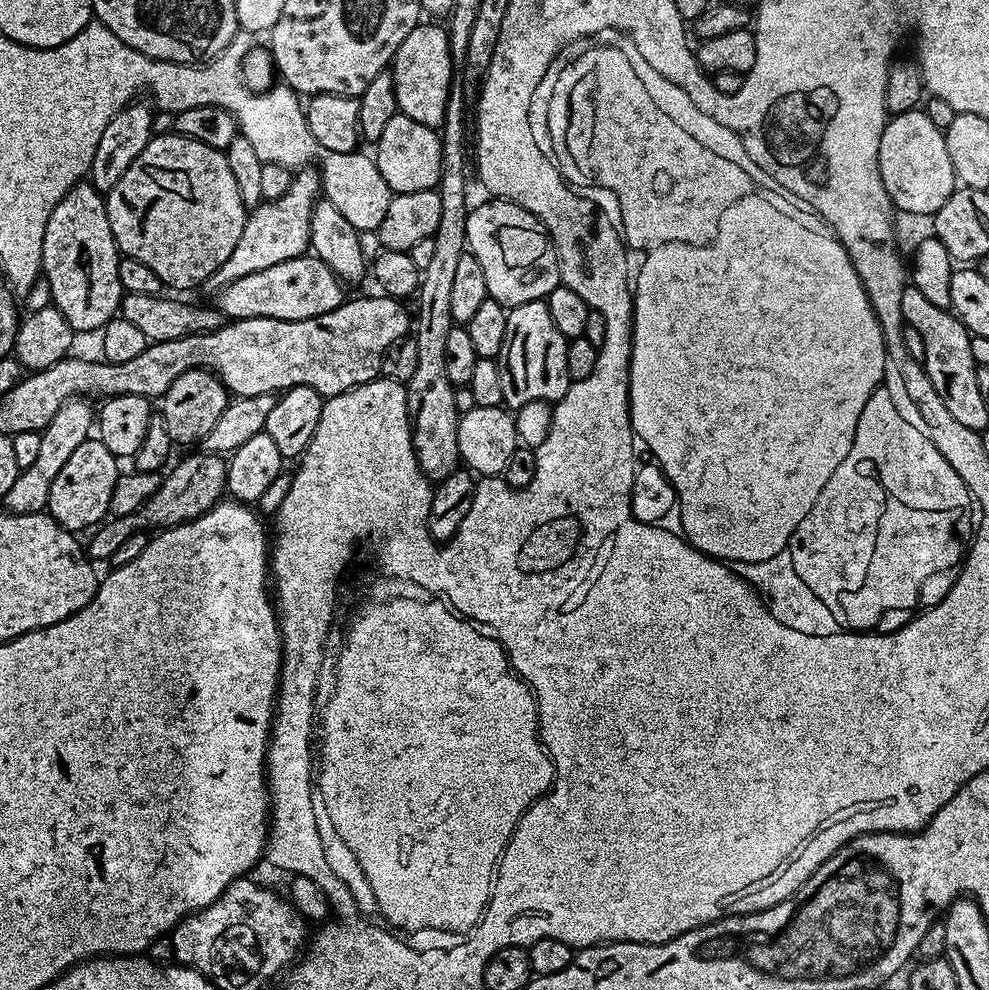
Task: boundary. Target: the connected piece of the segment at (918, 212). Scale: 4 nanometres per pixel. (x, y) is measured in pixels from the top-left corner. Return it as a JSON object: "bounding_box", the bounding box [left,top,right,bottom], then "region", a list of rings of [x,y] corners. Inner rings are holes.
{"bounding_box":[878,110,958,218],"region":[[[924,110],[903,112],[897,116],[892,116],[891,119],[885,123],[882,134],[880,135],[880,141],[878,142],[878,170],[882,174],[882,182],[886,186],[886,194],[892,200],[893,205],[895,205],[899,211],[901,208],[902,211],[909,212],[912,216],[925,216],[925,218],[931,217],[942,206],[942,202],[946,202],[946,198],[950,198],[950,194],[955,192],[958,187],[956,175],[950,166],[950,154],[946,154],[946,142],[944,141],[943,131],[938,126],[934,126],[934,122],[930,122],[928,113]]]}

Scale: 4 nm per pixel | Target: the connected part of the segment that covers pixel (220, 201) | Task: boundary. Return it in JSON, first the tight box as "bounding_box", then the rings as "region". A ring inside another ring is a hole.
{"bounding_box":[106,134,246,289],"region":[[[175,134],[153,135],[142,154],[130,162],[126,174],[118,178],[118,186],[107,192],[106,203],[116,247],[124,256],[138,258],[138,262],[150,266],[169,289],[203,285],[210,274],[234,254],[246,219],[246,209],[234,183],[234,174],[230,174],[227,155],[219,148]]]}

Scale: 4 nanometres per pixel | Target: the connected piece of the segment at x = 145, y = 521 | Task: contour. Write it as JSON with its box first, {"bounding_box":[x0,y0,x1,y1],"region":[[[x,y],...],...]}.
{"bounding_box":[86,451,228,562],"region":[[[197,451],[195,455],[178,461],[176,465],[173,463],[167,469],[168,476],[166,472],[166,475],[161,479],[156,493],[137,512],[105,519],[89,535],[93,536],[89,538],[88,544],[86,540],[88,559],[93,562],[111,561],[114,550],[118,550],[118,546],[122,546],[122,542],[126,542],[126,538],[130,538],[135,532],[144,532],[149,530],[148,528],[156,528],[152,530],[177,528],[180,524],[190,522],[194,518],[212,511],[212,507],[220,503],[225,495],[224,483],[228,466],[219,455],[201,451]]]}

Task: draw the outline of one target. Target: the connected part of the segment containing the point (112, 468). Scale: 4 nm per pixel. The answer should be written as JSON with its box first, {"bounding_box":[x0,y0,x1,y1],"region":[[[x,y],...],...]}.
{"bounding_box":[46,438,122,534],"region":[[[89,438],[70,454],[66,466],[54,478],[50,486],[50,498],[46,509],[48,515],[53,516],[63,528],[73,534],[80,534],[83,528],[92,530],[108,516],[110,494],[114,494],[114,482],[122,474],[121,469],[116,469],[118,457],[98,438]]]}

